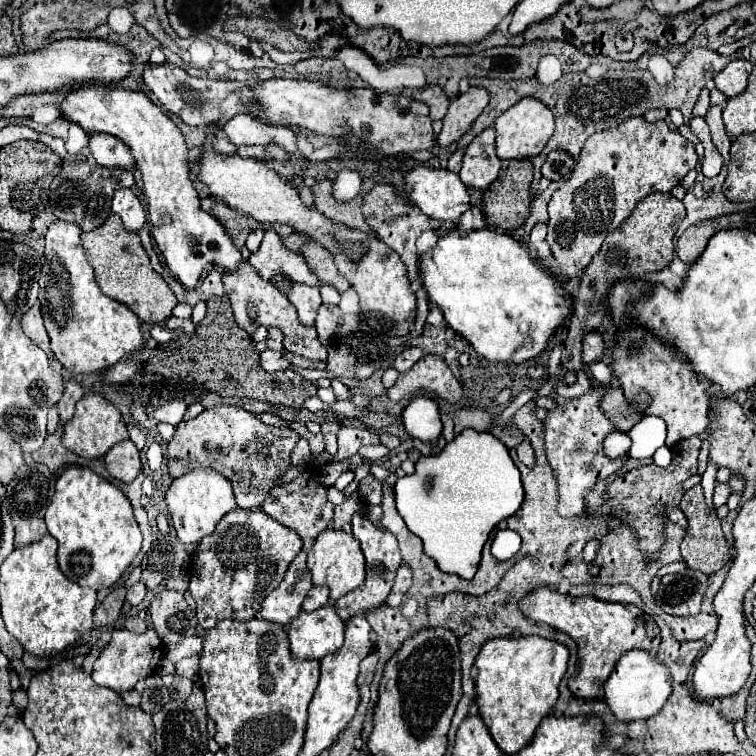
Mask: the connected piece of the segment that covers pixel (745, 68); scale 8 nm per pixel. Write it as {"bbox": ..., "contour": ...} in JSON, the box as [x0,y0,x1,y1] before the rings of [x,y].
{"bbox":[715,59,753,97],"contour":[[[737,59],[737,61],[731,61],[721,73],[715,75],[715,87],[725,93],[727,97],[735,97],[735,95],[741,95],[747,87],[747,79],[751,75],[751,69],[753,65],[749,61],[743,61],[743,59]]]}

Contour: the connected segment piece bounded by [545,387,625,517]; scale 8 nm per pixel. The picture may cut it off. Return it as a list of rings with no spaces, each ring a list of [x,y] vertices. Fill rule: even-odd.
[[[595,387],[577,399],[563,401],[555,411],[549,411],[549,419],[545,421],[545,447],[547,459],[559,485],[561,517],[581,517],[585,511],[585,491],[599,479],[607,479],[625,463],[625,459],[609,459],[603,455],[603,439],[615,431],[615,427],[599,409],[603,395],[605,389]]]

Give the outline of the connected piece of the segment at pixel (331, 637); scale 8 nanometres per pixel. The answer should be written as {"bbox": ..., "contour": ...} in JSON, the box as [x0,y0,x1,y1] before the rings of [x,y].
{"bbox":[287,605,345,659],"contour":[[[333,605],[317,611],[301,611],[287,627],[293,659],[323,659],[343,645],[345,623],[337,617]]]}

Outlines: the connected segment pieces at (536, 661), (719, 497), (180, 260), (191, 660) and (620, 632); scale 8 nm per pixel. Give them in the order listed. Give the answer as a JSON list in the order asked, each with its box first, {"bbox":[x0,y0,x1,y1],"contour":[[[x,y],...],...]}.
[{"bbox":[475,635,569,753],"contour":[[[537,635],[517,639],[495,637],[481,647],[475,659],[475,703],[499,749],[515,753],[531,743],[537,725],[545,715],[549,715],[557,701],[557,687],[567,671],[567,661],[569,651],[565,645]]]},{"bbox":[713,483,731,507],"contour":[[[717,483],[717,485],[715,485],[715,493],[713,493],[713,505],[715,505],[715,507],[725,505],[727,499],[729,499],[729,495],[731,495],[729,485],[727,485],[727,483]]]},{"bbox":[59,83,243,289],"contour":[[[89,83],[73,89],[59,103],[59,107],[67,121],[77,123],[87,133],[107,131],[131,147],[131,153],[143,175],[151,235],[163,253],[167,267],[187,289],[197,285],[207,263],[227,271],[237,269],[243,257],[219,221],[199,207],[199,197],[189,177],[185,137],[161,107],[147,99],[143,91],[131,91],[123,89],[121,85],[103,83]]]},{"bbox":[175,655,199,683],"contour":[[[193,655],[193,657],[185,657],[185,659],[181,659],[181,661],[175,663],[175,675],[189,677],[193,683],[197,683],[197,681],[199,681],[197,667],[199,667],[199,657],[197,657],[197,655]]]},{"bbox":[519,587,659,699],"contour":[[[539,587],[529,591],[521,601],[519,601],[519,609],[525,617],[533,619],[535,623],[547,623],[559,631],[565,631],[575,643],[577,643],[577,651],[579,651],[579,673],[575,675],[575,679],[569,679],[569,689],[581,697],[581,699],[597,699],[599,691],[603,687],[603,683],[607,681],[607,677],[611,675],[615,663],[619,661],[619,657],[625,651],[631,649],[643,649],[643,651],[653,651],[657,653],[659,649],[659,627],[655,623],[655,619],[651,615],[647,615],[645,611],[641,611],[635,605],[623,605],[623,603],[607,603],[607,601],[599,601],[595,597],[569,597],[569,595],[561,595],[555,589],[549,587]]]}]

